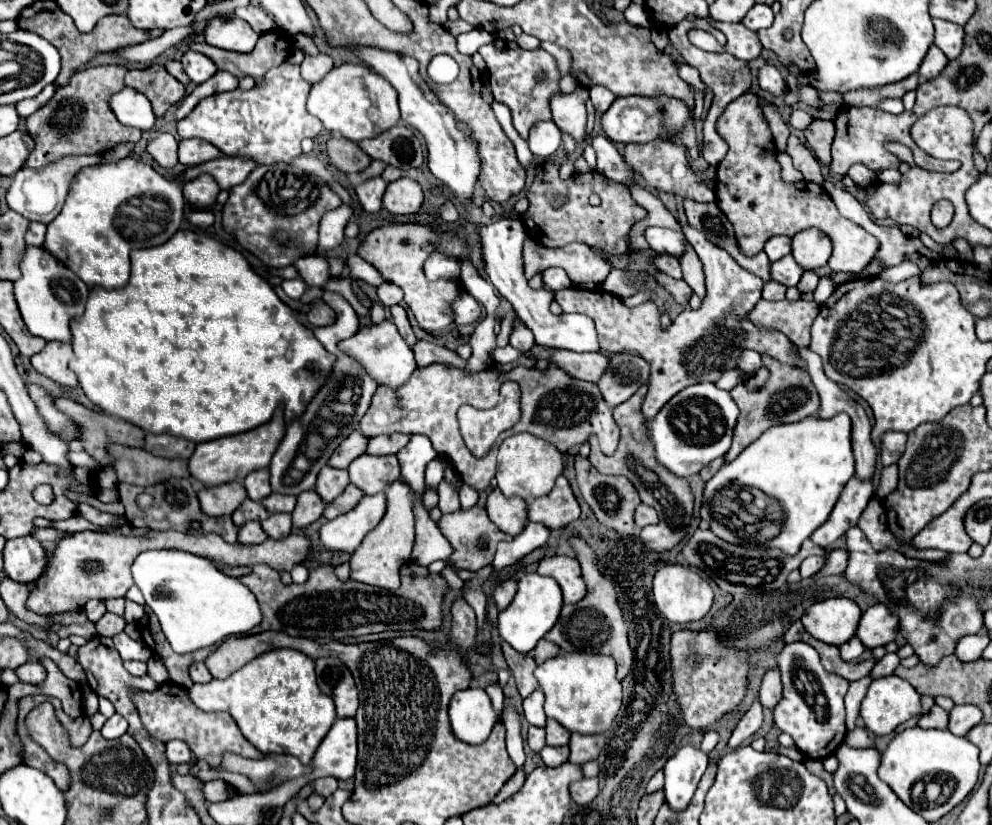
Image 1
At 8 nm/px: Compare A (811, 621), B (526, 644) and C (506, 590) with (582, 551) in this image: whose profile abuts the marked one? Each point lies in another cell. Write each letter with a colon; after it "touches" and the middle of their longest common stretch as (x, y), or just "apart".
A: apart
B: touches (555, 623)
C: apart

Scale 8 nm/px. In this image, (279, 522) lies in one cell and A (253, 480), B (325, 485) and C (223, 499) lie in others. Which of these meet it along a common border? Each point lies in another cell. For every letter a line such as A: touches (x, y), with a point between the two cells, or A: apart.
A: apart
B: apart
C: apart

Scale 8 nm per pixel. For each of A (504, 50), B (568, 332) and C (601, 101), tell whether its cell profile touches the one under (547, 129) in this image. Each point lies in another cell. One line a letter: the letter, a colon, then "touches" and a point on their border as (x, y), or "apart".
A: touches (533, 124)
B: apart
C: apart

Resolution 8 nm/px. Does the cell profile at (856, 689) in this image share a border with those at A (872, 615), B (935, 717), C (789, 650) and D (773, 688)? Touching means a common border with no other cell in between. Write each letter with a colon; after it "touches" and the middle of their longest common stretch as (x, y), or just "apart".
A: apart
B: apart
C: touches (844, 706)
D: apart

